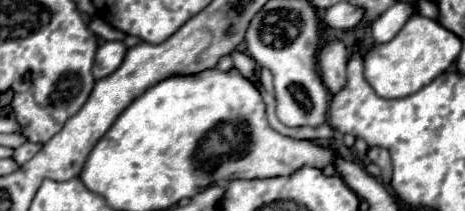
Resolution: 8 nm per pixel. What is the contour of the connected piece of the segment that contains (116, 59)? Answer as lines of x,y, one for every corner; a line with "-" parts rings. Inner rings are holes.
105,42
105,44
101,44
99,50
96,51
95,64
93,64
95,80
101,80
101,78
109,76
111,72
115,72
123,62
125,52
127,52
127,46
123,42

